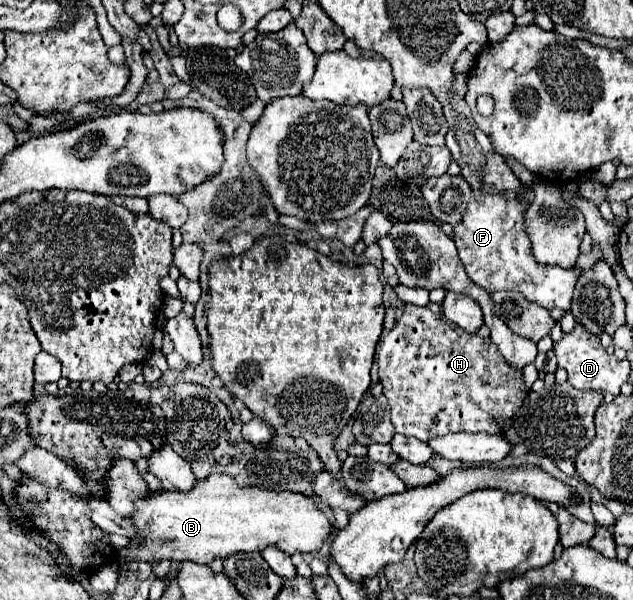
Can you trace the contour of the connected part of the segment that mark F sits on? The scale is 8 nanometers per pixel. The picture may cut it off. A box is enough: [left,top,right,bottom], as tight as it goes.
[453,193,579,309]

